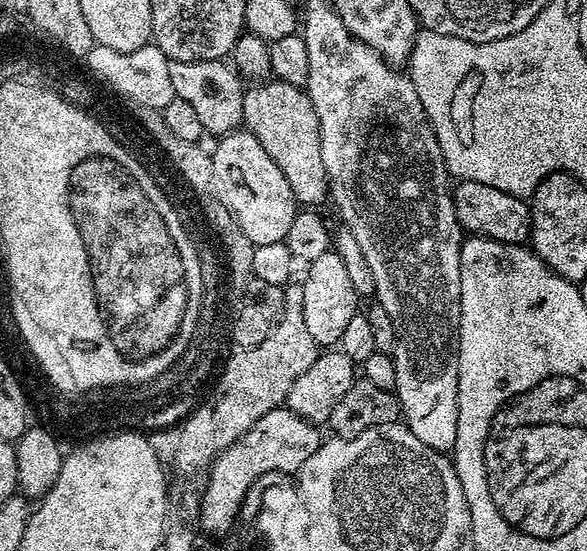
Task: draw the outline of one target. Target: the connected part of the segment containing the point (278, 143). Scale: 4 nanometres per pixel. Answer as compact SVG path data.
M264 81L258 85L248 86L243 93L243 123L251 134L257 137L257 141L261 141L261 149L265 149L265 153L269 153L273 161L277 161L277 169L285 173L285 181L289 181L289 189L293 189L296 204L317 205L313 203L328 202L329 180L321 153L319 118L304 88L278 81Z

